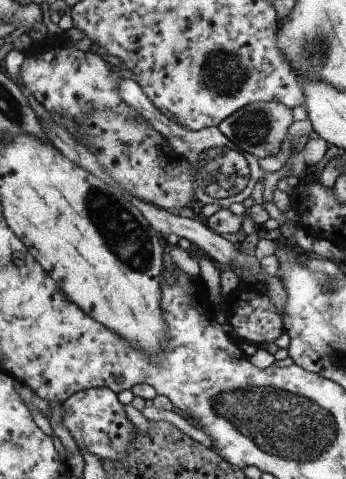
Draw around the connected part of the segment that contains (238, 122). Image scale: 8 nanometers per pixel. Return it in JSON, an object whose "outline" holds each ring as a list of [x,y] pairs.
{"outline":[[[278,101],[255,102],[251,105],[243,106],[231,114],[226,120],[219,124],[222,134],[225,134],[236,146],[239,151],[254,155],[257,159],[266,157],[276,157],[280,154],[280,146],[284,138],[288,138],[288,129],[292,126],[294,118],[292,109]]]}

